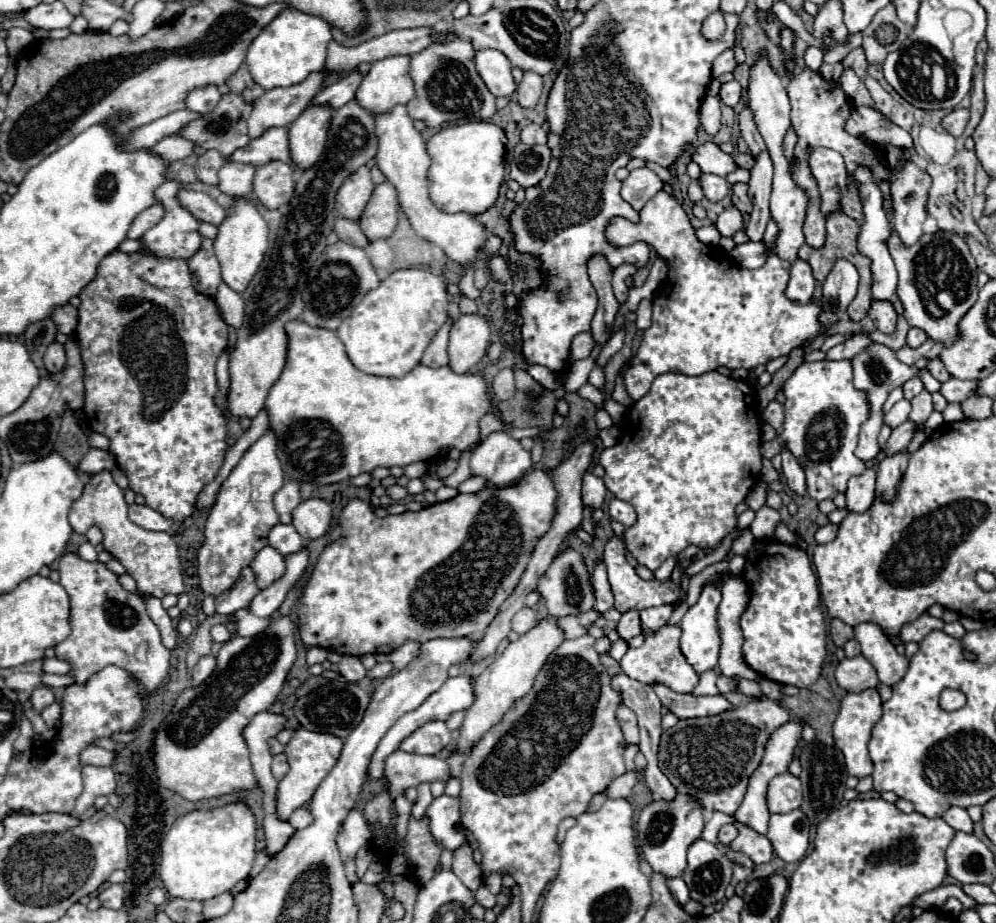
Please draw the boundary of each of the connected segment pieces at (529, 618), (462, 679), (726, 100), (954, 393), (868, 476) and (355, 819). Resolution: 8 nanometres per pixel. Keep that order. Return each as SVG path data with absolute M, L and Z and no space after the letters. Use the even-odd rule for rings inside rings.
M524 607L524 609L520 609L520 611L514 615L514 619L512 619L512 629L522 635L522 633L530 631L536 623L538 623L538 613L536 613L536 609Z
M470 675L450 677L450 679L448 679L436 693L432 693L418 709L414 709L414 711L402 715L402 717L396 721L396 725L384 735L384 739L380 741L380 745L378 745L378 749L376 749L374 757L372 757L372 763L370 763L370 767L368 767L368 775L370 775L372 779L380 779L382 773L384 773L384 759L386 759L386 755L390 755L392 751L396 751L396 749L400 747L400 743L402 743L404 737L408 737L410 733L414 733L414 731L416 731L418 727L422 727L424 723L430 723L430 721L446 721L452 713L456 713L456 711L466 711L468 707L472 707L474 699L476 699L476 697L474 697L474 677L470 677Z
M730 81L730 83L724 83L720 87L720 99L724 105L728 107L736 107L742 99L742 87L738 81Z
M956 377L942 383L942 389L940 389L940 393L952 403L962 403L968 397L972 397L976 391L978 391L976 379L956 379Z
M868 465L864 475L850 479L846 491L846 511L848 513L864 513L874 503L874 487L876 487L876 471Z
M352 809L348 813L348 817L342 821L338 837L336 837L340 855L342 855L342 861L346 867L346 875L348 875L348 881L352 885L358 881L356 871L354 871L354 857L356 857L360 847L370 843L370 839L372 839L372 835L368 831L368 825L366 825L362 813L358 809Z

